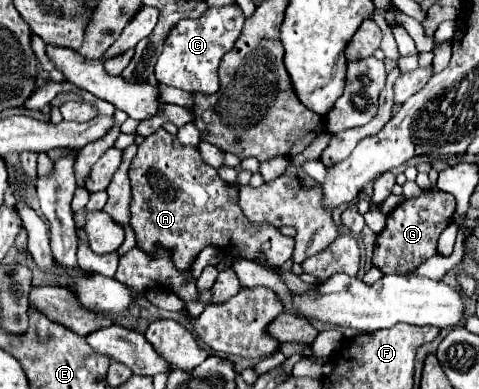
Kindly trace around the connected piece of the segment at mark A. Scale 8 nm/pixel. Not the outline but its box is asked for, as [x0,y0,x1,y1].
[130,128,294,270]

